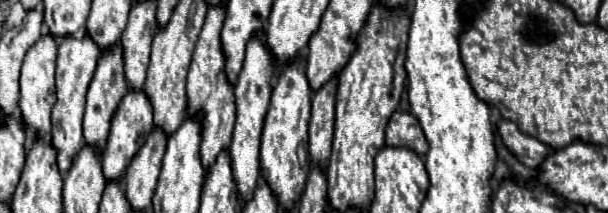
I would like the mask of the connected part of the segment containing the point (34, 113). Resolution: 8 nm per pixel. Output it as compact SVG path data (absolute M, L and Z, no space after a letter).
M46 32L38 38L38 42L26 52L24 64L22 64L22 76L20 76L20 112L22 122L26 128L34 128L38 136L50 134L50 112L56 102L56 88L54 88L54 68L56 68L56 54L58 44L56 38Z

